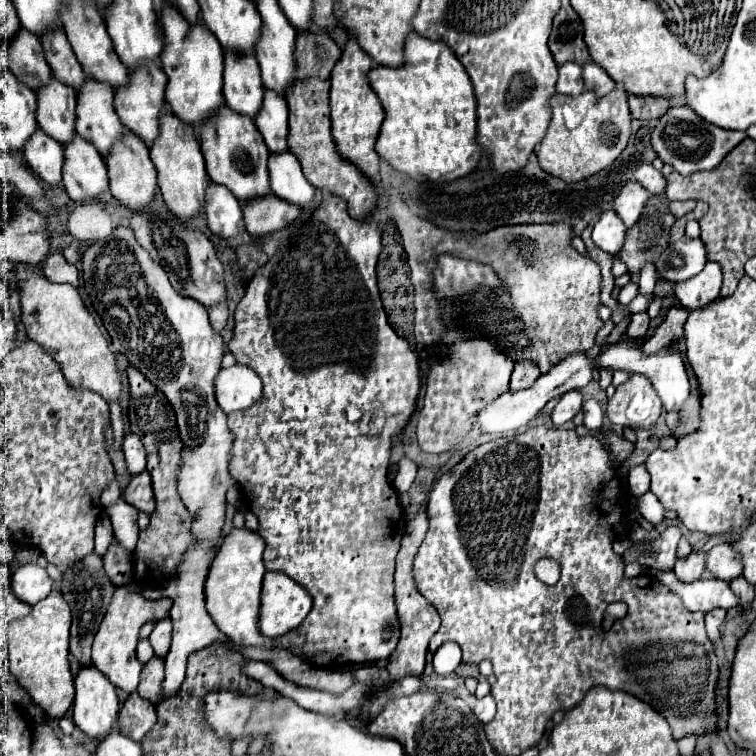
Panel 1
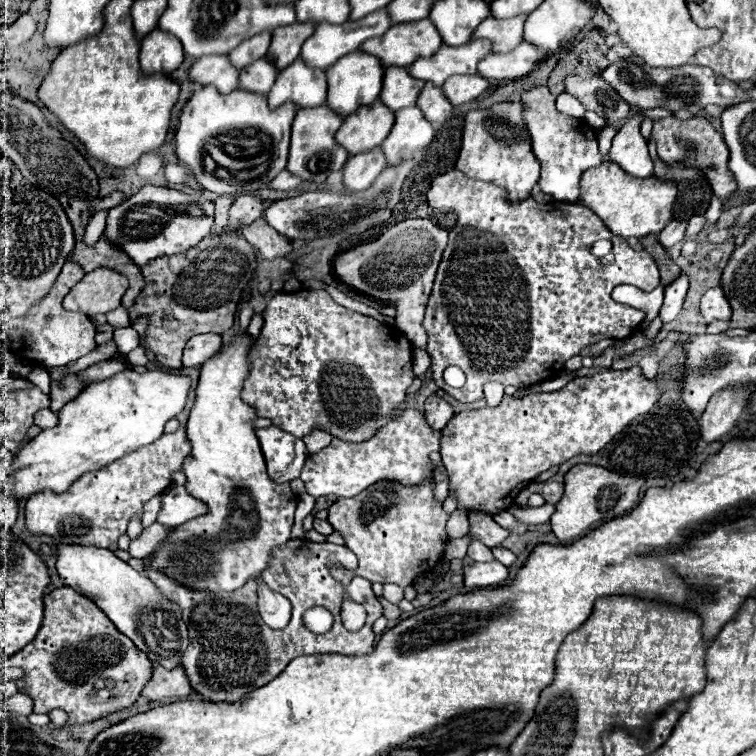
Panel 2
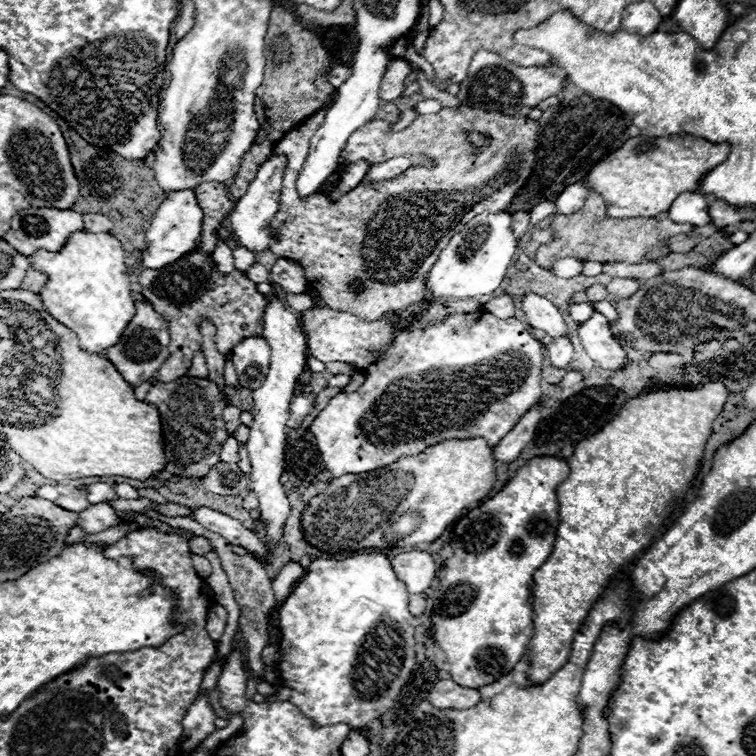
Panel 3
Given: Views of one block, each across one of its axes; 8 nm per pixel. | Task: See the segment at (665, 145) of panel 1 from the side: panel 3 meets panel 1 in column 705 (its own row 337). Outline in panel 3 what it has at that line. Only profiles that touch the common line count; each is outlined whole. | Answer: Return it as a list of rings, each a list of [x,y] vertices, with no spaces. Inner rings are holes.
[[[136,302],[136,314],[130,320],[130,326],[122,332],[122,338],[118,344],[114,344],[106,356],[108,360],[116,366],[116,370],[122,374],[126,382],[130,382],[132,388],[136,388],[140,382],[150,382],[156,374],[156,370],[170,358],[168,344],[170,344],[170,334],[168,334],[168,322],[146,302]]]

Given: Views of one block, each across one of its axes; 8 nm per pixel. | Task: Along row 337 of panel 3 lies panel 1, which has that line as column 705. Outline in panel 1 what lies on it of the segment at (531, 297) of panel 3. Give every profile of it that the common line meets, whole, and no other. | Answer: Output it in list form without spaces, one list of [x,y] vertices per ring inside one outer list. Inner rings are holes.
[[[692,552],[688,558],[678,560],[674,566],[674,574],[676,578],[680,578],[682,582],[694,582],[702,576],[702,572],[706,570],[704,566],[706,562],[706,552]]]

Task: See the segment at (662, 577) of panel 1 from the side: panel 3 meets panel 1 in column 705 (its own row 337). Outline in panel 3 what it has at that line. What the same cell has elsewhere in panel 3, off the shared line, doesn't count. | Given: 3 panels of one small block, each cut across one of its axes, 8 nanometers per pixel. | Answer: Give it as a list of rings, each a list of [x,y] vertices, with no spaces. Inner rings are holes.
[[[594,312],[594,316],[578,328],[582,346],[596,366],[604,370],[622,370],[626,368],[626,362],[628,362],[626,350],[622,348],[620,342],[612,338],[606,326],[608,326],[608,320],[602,314]]]

